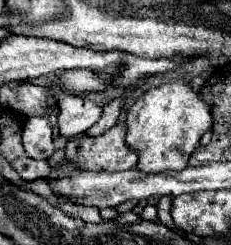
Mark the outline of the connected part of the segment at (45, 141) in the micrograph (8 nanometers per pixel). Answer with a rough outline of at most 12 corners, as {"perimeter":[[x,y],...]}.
{"perimeter":[[28,117],[22,145],[32,159],[54,153],[52,125],[46,117]]}

